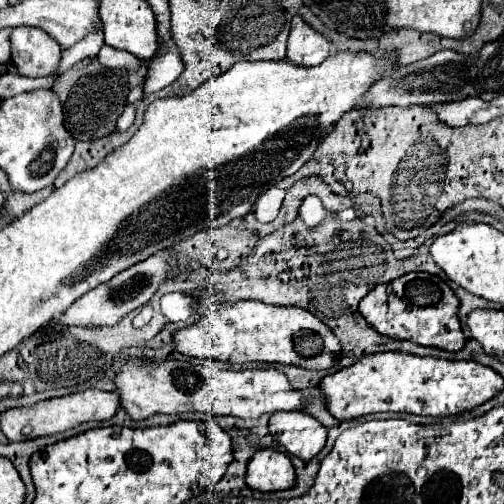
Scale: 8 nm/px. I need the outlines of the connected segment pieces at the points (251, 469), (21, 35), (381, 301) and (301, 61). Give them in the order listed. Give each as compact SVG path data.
M272 448L260 450L248 464L246 484L260 492L278 492L294 488L294 466L288 456Z
M18 26L12 28L10 42L12 42L10 62L18 68L20 76L28 78L52 76L54 80L58 78L62 48L52 36L48 36L40 28Z
M412 272L388 284L380 284L360 302L360 314L380 334L396 340L412 340L416 344L434 346L448 352L462 350L466 342L458 308L460 300L452 292L452 288L440 276L426 272Z
M300 16L292 18L292 28L288 36L286 60L298 66L316 66L330 56L330 42L310 28Z

